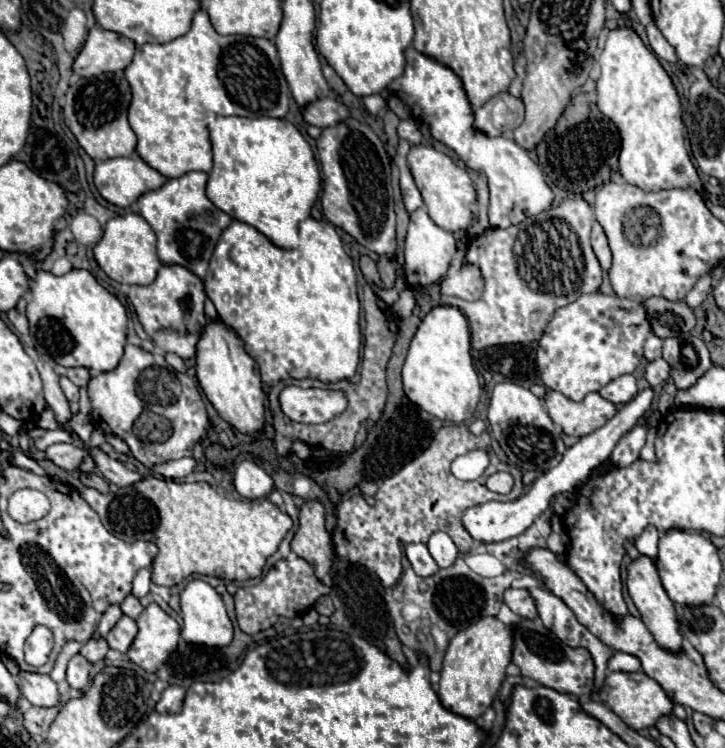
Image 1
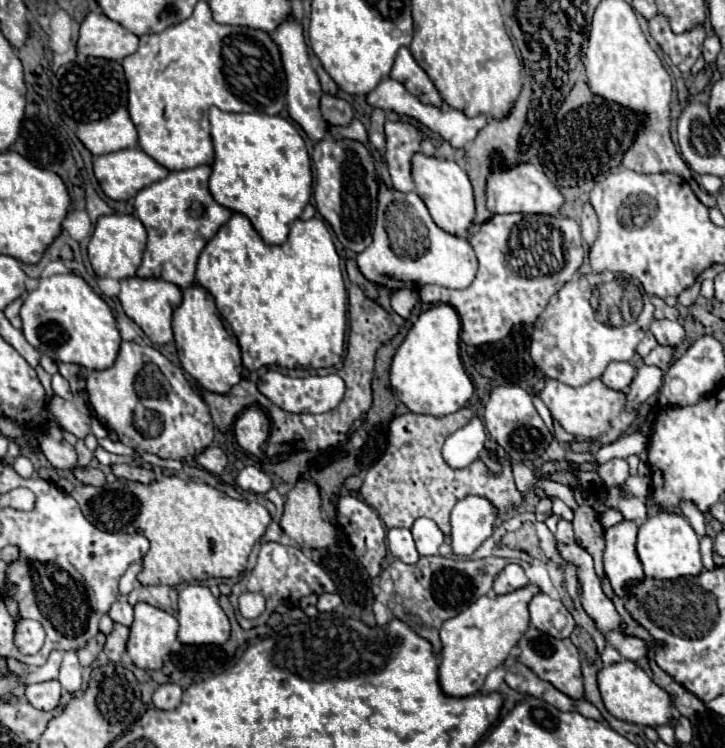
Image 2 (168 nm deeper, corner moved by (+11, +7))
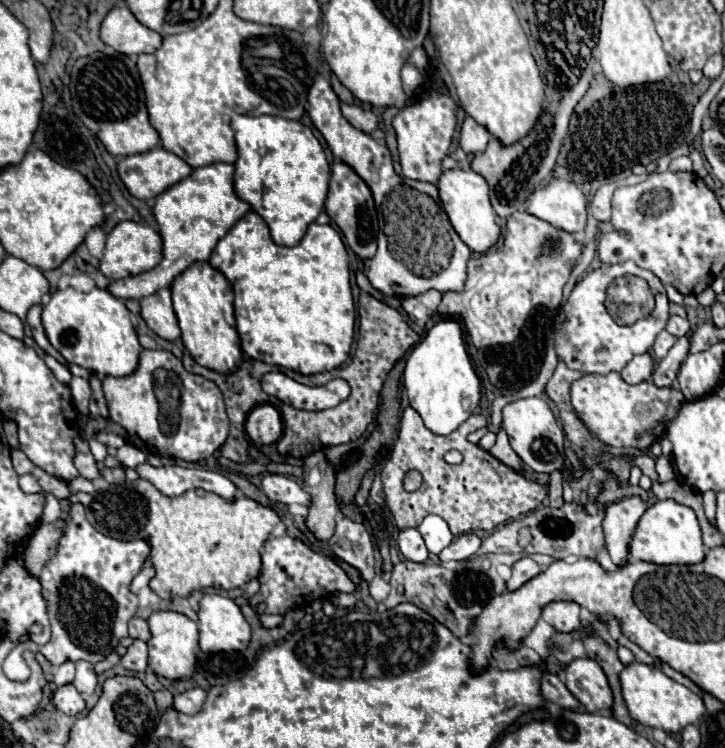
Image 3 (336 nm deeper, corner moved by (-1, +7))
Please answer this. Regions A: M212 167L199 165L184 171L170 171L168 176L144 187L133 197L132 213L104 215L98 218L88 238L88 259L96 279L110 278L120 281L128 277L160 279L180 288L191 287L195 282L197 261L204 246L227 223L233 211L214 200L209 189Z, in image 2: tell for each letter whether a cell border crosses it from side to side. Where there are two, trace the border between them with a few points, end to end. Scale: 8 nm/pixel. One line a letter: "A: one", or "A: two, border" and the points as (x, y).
A: two, border (132, 213), (146, 232), (146, 245), (141, 262), (135, 270), (135, 275)

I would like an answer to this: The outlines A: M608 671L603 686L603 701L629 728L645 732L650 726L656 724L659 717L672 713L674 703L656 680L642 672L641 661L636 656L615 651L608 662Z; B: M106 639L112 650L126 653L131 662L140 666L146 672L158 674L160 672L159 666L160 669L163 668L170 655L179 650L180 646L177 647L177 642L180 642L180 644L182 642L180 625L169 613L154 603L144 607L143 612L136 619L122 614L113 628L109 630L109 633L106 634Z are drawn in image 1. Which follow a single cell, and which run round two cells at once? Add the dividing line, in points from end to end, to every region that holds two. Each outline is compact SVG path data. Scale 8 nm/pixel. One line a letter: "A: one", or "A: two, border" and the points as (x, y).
A: two, border (641, 671), (611, 670), (609, 672)
B: two, border (136, 619), (137, 630), (126, 649), (126, 653)

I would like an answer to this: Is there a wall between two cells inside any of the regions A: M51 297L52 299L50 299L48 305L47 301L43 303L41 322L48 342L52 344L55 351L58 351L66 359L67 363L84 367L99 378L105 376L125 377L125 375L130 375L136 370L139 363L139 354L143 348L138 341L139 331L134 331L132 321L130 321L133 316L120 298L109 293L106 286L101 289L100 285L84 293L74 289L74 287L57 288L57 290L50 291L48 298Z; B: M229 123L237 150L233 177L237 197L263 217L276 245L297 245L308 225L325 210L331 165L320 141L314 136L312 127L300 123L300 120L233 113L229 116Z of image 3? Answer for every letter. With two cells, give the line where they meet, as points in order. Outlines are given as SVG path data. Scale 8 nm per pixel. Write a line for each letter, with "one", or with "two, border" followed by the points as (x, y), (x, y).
A: one
B: one

